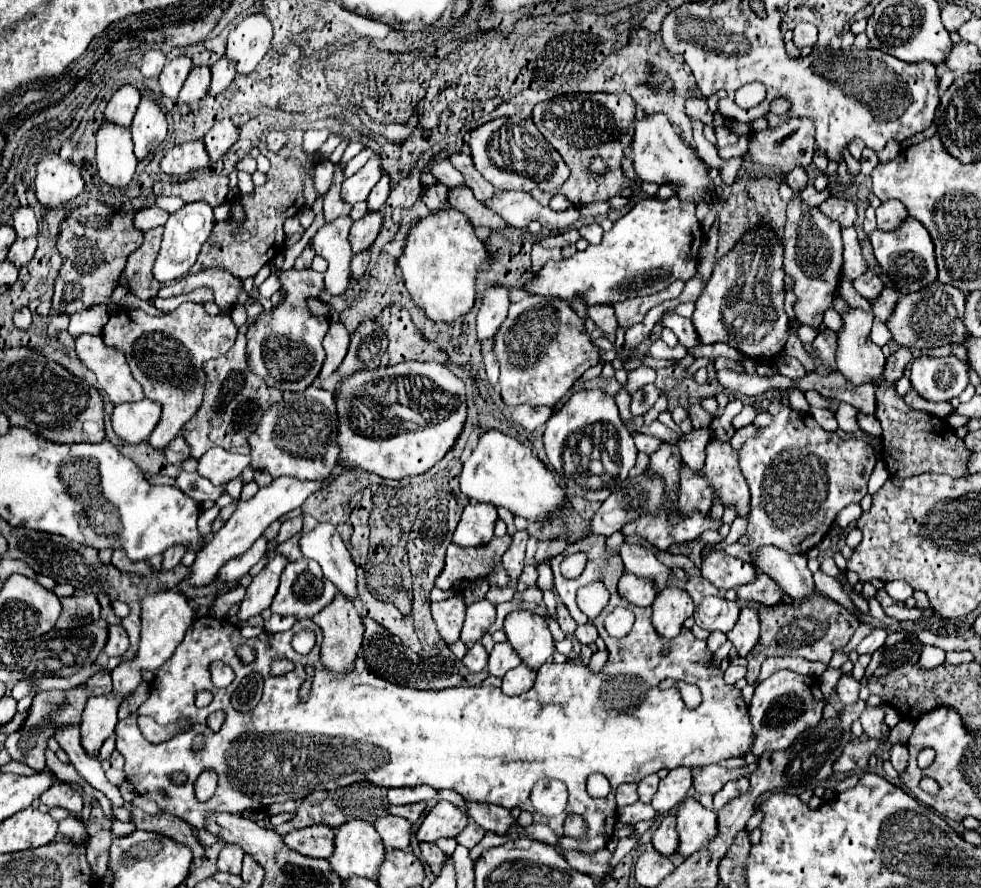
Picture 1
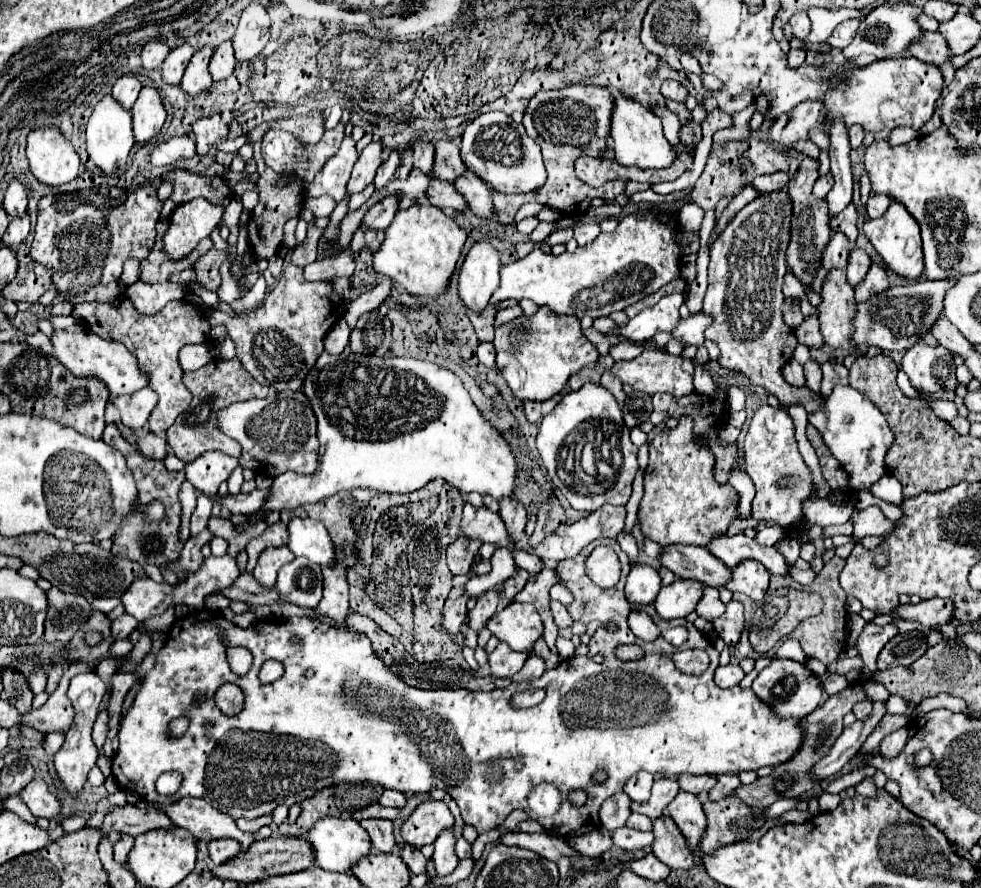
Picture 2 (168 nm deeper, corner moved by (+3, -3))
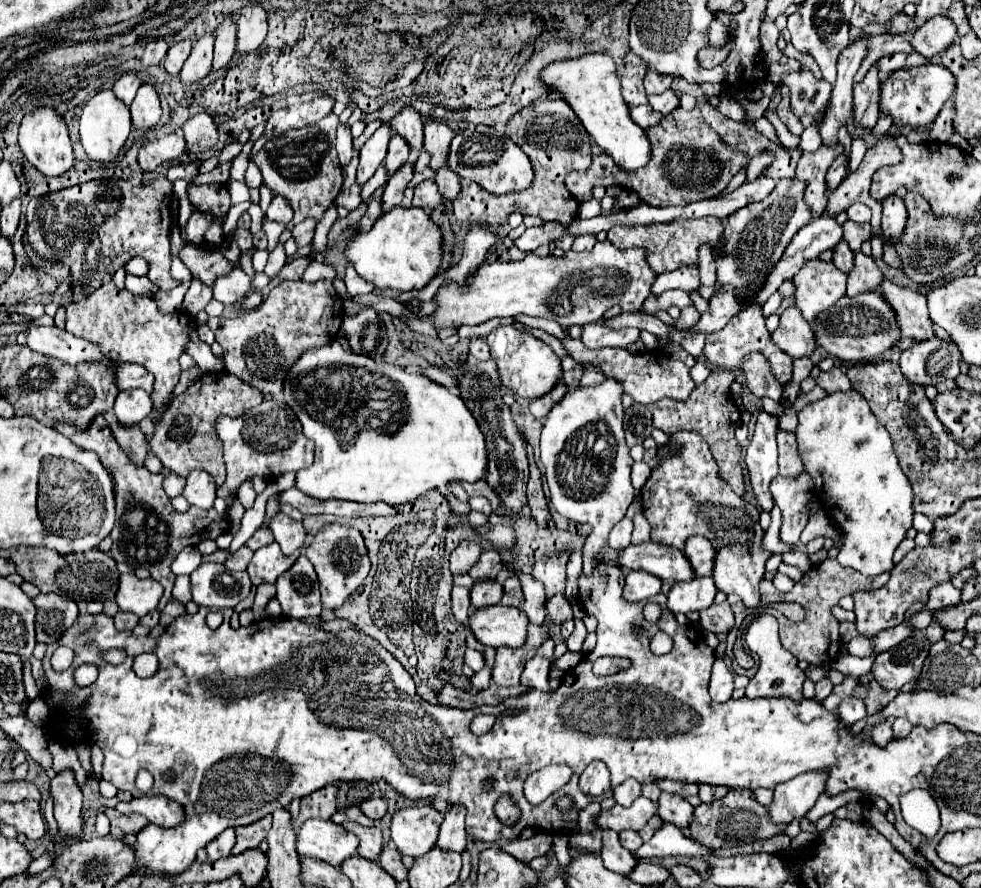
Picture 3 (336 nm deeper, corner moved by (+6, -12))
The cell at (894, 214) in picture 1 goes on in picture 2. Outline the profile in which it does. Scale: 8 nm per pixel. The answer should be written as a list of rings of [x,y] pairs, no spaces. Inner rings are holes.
[[[873,194],[869,200],[867,200],[867,214],[869,218],[881,218],[887,208],[889,208],[891,200],[887,196],[881,196],[881,194]]]

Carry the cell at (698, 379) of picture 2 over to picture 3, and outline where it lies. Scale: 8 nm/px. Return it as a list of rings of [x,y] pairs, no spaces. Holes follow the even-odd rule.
[[[696,361],[696,365],[694,365],[690,371],[692,371],[692,381],[694,381],[696,385],[704,383],[704,381],[706,381],[706,377],[710,375],[710,367],[708,367],[708,365],[704,365],[702,361]]]

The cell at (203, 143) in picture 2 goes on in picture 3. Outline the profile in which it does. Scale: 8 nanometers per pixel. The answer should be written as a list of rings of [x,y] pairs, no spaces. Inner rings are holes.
[[[206,113],[194,115],[192,119],[188,119],[182,127],[184,131],[184,139],[186,139],[186,149],[192,155],[200,155],[210,151],[212,147],[216,147],[218,143],[218,127],[214,123],[214,119]]]

